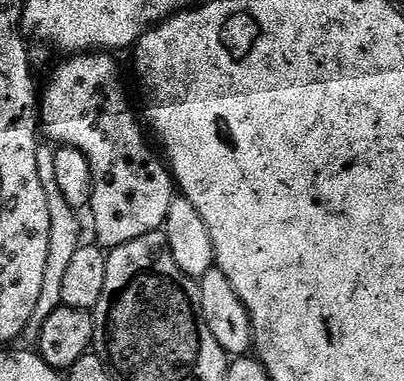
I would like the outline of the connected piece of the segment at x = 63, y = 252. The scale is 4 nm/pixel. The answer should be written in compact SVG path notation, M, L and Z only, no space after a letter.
M51 145L40 146L37 153L37 173L41 176L41 186L45 189L45 198L49 201L49 265L45 265L45 282L41 284L41 297L37 297L37 309L26 329L26 334L31 337L38 336L39 324L45 321L45 317L49 317L49 313L61 306L61 280L65 277L69 260L81 245L82 239L79 238L83 235L83 227L79 224L80 212L71 207L69 201L65 201L65 193L61 193L61 188L57 186L54 156L55 147Z

